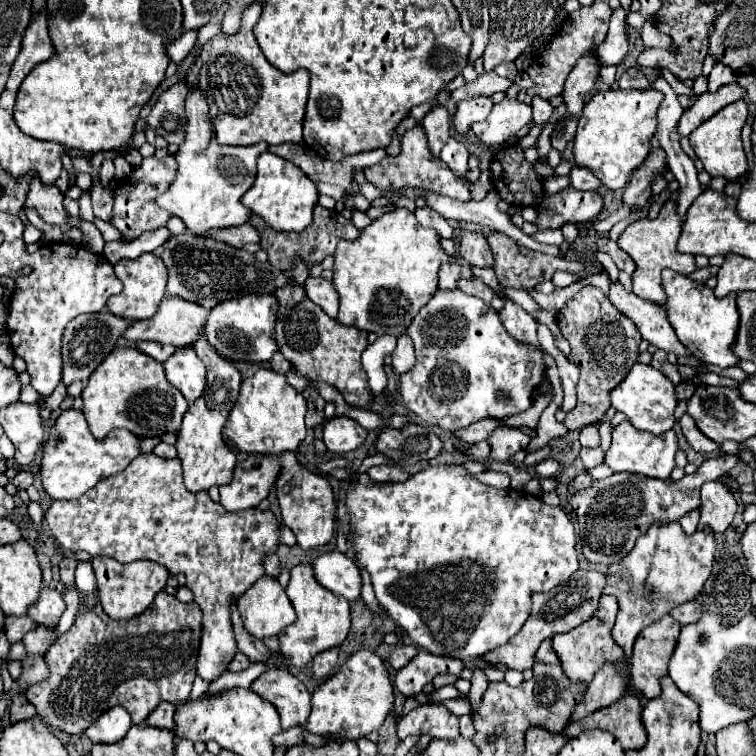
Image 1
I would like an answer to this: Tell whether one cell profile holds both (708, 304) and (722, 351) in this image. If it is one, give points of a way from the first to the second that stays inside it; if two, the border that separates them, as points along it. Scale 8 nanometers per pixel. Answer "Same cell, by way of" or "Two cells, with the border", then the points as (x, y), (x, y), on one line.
Same cell, by way of (725, 328)

